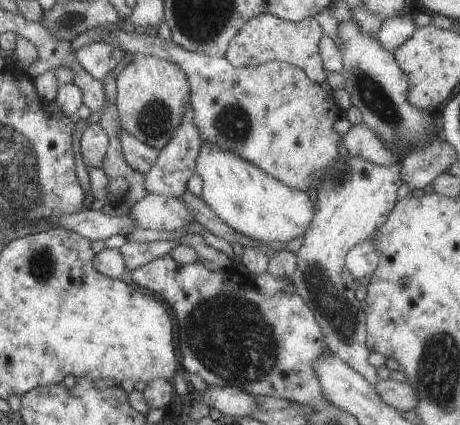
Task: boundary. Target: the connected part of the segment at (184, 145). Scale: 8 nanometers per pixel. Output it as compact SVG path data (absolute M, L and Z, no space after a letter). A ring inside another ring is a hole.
M185 103L185 111L183 111L183 121L177 127L173 135L173 139L160 150L159 157L155 161L155 165L149 169L145 175L145 191L147 194L159 194L165 197L177 198L181 193L187 190L187 183L195 172L196 159L199 157L201 145L201 133L193 123L193 109L191 103Z

